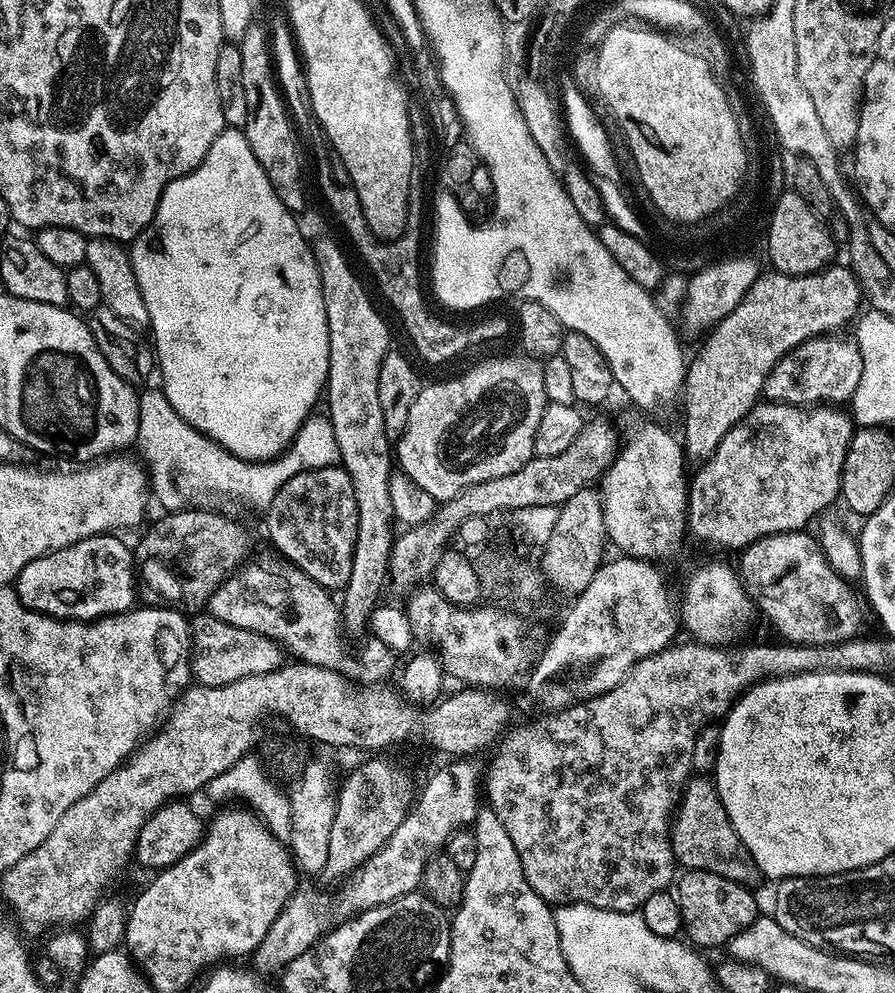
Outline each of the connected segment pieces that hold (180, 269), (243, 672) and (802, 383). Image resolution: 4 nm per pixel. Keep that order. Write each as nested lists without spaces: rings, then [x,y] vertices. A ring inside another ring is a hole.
[[[225,127],[224,131],[214,142],[214,146],[210,146],[210,150],[206,154],[206,158],[197,166],[193,172],[188,172],[184,176],[179,176],[174,182],[170,182],[166,186],[166,190],[162,194],[162,198],[158,202],[158,210],[154,214],[154,218],[149,222],[147,230],[137,236],[130,244],[130,255],[132,257],[132,265],[134,266],[134,274],[138,278],[138,290],[142,290],[142,302],[146,302],[146,310],[150,321],[150,333],[156,339],[156,356],[160,359],[160,372],[164,375],[164,384],[162,383],[162,391],[164,397],[170,402],[170,406],[174,406],[176,413],[181,416],[190,426],[194,426],[203,436],[209,436],[215,444],[220,444],[228,451],[233,452],[238,458],[243,460],[272,460],[280,455],[284,449],[291,444],[293,436],[295,436],[300,425],[313,415],[316,399],[321,399],[322,391],[325,389],[325,381],[328,378],[328,323],[326,322],[326,302],[322,294],[322,282],[320,281],[320,266],[316,262],[316,254],[312,251],[312,247],[304,240],[302,234],[299,233],[297,217],[292,211],[285,206],[278,198],[278,194],[274,190],[274,186],[270,182],[270,178],[266,178],[266,170],[262,170],[262,166],[258,162],[258,158],[254,158],[254,150],[250,150],[250,142],[245,138],[243,131],[239,128]]]
[[[210,614],[197,615],[191,621],[190,672],[197,685],[217,688],[230,682],[238,682],[242,678],[273,672],[285,663],[286,656],[283,655],[285,653],[277,641],[257,632],[230,626],[230,622],[222,622]]]
[[[825,334],[807,340],[793,350],[787,352],[782,359],[770,370],[764,383],[763,395],[769,401],[777,404],[794,404],[797,406],[840,406],[843,402],[851,401],[854,390],[862,378],[862,358],[860,349],[856,347],[855,339],[839,340],[839,335]]]

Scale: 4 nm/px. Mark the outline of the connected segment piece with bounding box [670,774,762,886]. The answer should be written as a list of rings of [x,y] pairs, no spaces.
[[[693,775],[684,785],[670,821],[670,835],[672,855],[681,869],[718,874],[745,886],[753,886],[762,880],[759,866],[750,850],[746,850],[742,838],[738,838],[738,830],[734,830],[730,814],[726,814],[726,806],[722,806],[716,785],[707,775]]]

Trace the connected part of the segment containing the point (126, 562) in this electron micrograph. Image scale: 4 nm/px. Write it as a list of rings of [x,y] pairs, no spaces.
[[[116,534],[91,536],[34,558],[15,578],[14,593],[17,599],[29,611],[40,612],[43,616],[52,616],[63,622],[91,622],[103,616],[116,616],[129,611],[138,600],[138,576],[134,571],[133,549],[129,545],[127,548],[120,539]]]

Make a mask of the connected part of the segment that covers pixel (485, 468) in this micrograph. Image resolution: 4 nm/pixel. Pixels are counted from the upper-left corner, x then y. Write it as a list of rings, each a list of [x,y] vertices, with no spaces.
[[[517,355],[498,361],[496,368],[483,368],[476,364],[469,372],[453,380],[444,380],[441,384],[425,383],[418,398],[414,398],[414,406],[410,406],[410,422],[406,422],[406,430],[394,444],[394,460],[399,471],[437,502],[454,498],[472,484],[502,478],[502,474],[514,474],[532,459],[535,434],[548,404],[546,390],[542,386],[544,370],[539,359]]]

